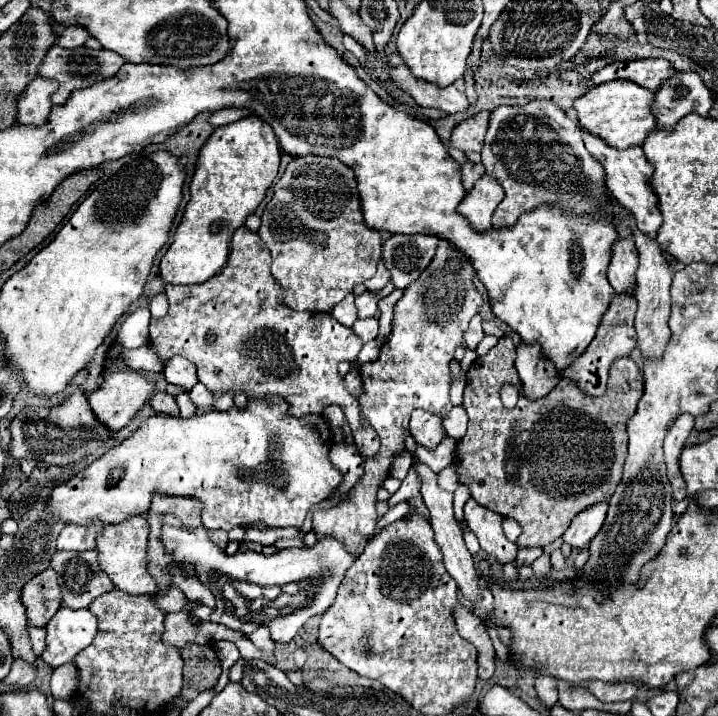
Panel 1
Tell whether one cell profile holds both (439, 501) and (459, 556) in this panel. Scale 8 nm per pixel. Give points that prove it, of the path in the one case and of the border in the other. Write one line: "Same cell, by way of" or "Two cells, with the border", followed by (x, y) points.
Same cell, by way of (444, 525)

